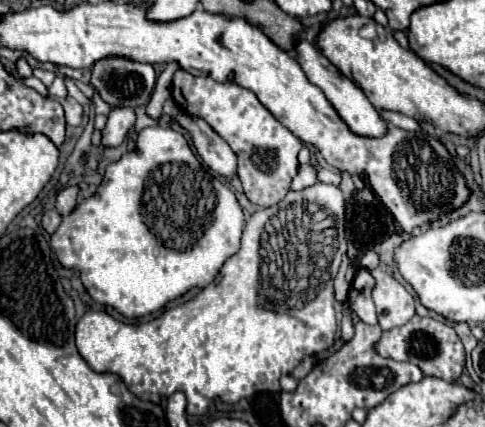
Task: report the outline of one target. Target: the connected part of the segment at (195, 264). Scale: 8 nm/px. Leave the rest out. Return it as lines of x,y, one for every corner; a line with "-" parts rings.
152,126
152,128
142,128
140,130
138,140
136,140
136,148
132,152
126,152
120,160
106,166
106,174
102,178
102,184
94,192
94,196
80,202
68,216
62,216
62,222
60,222
58,230
50,236
50,246
56,252
58,262
64,268
72,268
72,270
80,272
80,280
82,280
84,288
88,290
88,294
92,296
92,300
96,300
96,302
100,302
104,306
112,306
116,312
120,312
126,318
142,318
142,316
146,316
150,312
160,310
162,306
166,306
166,302
182,296
190,288
194,288
194,286
204,288
206,284
210,284
214,280
214,276
220,272
222,264
232,254
238,252
242,228
244,228
244,214
242,214
242,208
238,206
238,200
236,200
234,192
228,186
224,186
220,180
210,176
210,172
194,156
194,152
192,152
188,140
184,138
184,134
176,132
172,128

